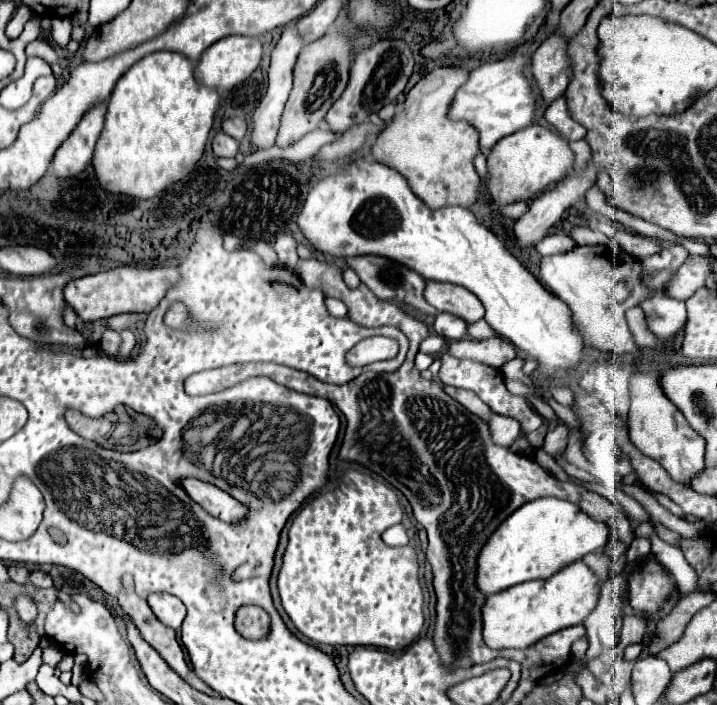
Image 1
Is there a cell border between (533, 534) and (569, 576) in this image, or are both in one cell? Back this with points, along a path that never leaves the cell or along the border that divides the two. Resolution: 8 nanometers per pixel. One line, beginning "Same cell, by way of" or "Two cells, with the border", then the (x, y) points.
Two cells, with the border (508, 589), (526, 581), (548, 579), (548, 577), (552, 577), (554, 573), (567, 567), (570, 563), (582, 560)

